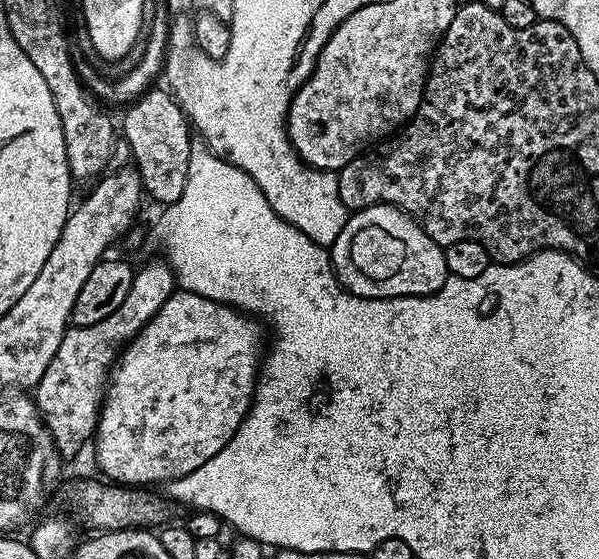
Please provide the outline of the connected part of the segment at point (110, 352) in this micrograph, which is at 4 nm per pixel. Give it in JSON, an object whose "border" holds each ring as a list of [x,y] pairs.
{"border":[[[160,261],[134,273],[133,287],[131,292],[127,292],[127,300],[123,300],[123,304],[119,304],[119,308],[111,312],[107,320],[99,320],[99,324],[90,326],[70,325],[63,340],[59,340],[55,356],[51,356],[51,364],[47,364],[47,372],[43,372],[37,381],[37,410],[62,459],[69,460],[88,442],[90,445],[97,430],[97,417],[101,414],[101,404],[107,393],[107,379],[115,359],[175,292],[173,270],[168,261]]]}

